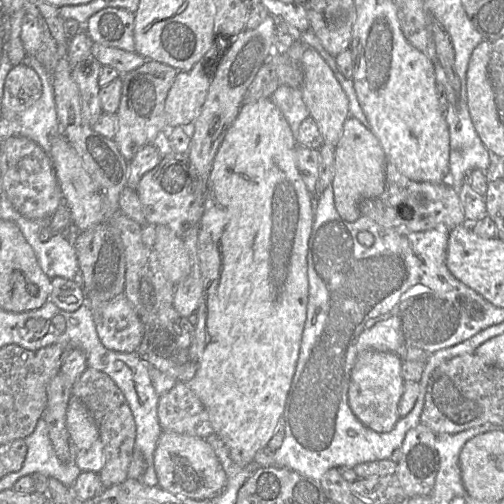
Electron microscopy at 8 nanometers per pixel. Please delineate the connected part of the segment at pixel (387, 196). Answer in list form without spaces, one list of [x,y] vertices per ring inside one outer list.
[[[386,163],[385,168],[385,188],[383,193],[373,199],[366,199],[360,203],[360,214],[369,217],[381,226],[392,228],[403,226],[413,232],[423,232],[444,225],[450,231],[457,226],[467,223],[463,208],[458,196],[458,189],[446,183],[417,182],[404,176],[397,167],[391,163]]]

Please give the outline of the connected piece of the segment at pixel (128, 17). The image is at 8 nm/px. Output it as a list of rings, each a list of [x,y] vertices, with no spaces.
[[[107,7],[92,15],[83,26],[94,43],[135,52],[134,13]]]

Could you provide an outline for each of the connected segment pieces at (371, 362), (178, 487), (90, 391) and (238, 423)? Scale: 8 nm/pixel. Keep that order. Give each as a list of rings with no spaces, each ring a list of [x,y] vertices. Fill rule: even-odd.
[[[366,350],[352,368],[348,388],[350,409],[364,426],[375,432],[391,431],[400,419],[398,404],[404,389],[402,363],[401,357],[394,353]]]
[[[163,431],[155,452],[154,468],[158,486],[172,494],[194,500],[211,500],[226,486],[227,476],[212,447],[205,439]]]
[[[87,367],[73,383],[72,395],[84,404],[93,417],[103,443],[104,461],[99,472],[101,487],[109,488],[123,482],[127,479],[136,434],[133,414],[123,393],[107,374]]]
[[[270,98],[261,99],[253,103],[243,103],[239,109],[239,112],[235,120],[227,129],[223,137],[223,140],[220,143],[217,149],[217,152],[215,154],[212,168],[211,168],[211,171],[208,177],[208,182],[207,182],[207,191],[206,191],[206,196],[205,196],[204,211],[203,211],[203,215],[201,217],[200,223],[199,223],[199,233],[198,233],[198,239],[197,239],[197,253],[198,253],[203,289],[202,289],[202,295],[200,298],[199,307],[197,310],[197,323],[194,326],[194,338],[196,340],[196,353],[197,353],[197,369],[196,369],[195,375],[186,383],[188,387],[201,400],[204,407],[206,408],[211,424],[213,426],[214,432],[215,432],[214,434],[216,434],[223,441],[223,443],[228,448],[231,459],[239,466],[246,466],[254,462],[255,454],[261,448],[266,447],[269,440],[272,438],[273,434],[276,431],[279,420],[283,416],[288,392],[291,387],[291,382],[295,374],[296,365],[297,365],[297,361],[299,358],[302,335],[303,335],[303,330],[304,330],[306,317],[307,317],[307,304],[308,304],[308,292],[309,292],[309,283],[308,283],[308,275],[307,275],[307,254],[308,254],[308,242],[309,242],[309,238],[310,238],[311,231],[312,231],[312,224],[313,224],[313,218],[314,218],[313,195],[308,191],[298,171],[298,168],[296,165],[296,147],[297,147],[297,142],[296,142],[294,134],[292,133],[282,113],[270,100]]]

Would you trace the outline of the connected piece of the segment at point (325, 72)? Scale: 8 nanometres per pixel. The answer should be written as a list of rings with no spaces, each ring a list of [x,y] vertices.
[[[309,47],[304,49],[300,65],[303,70],[302,99],[310,117],[319,128],[323,142],[336,146],[342,134],[344,123],[350,116],[349,100],[333,71],[315,49]]]

